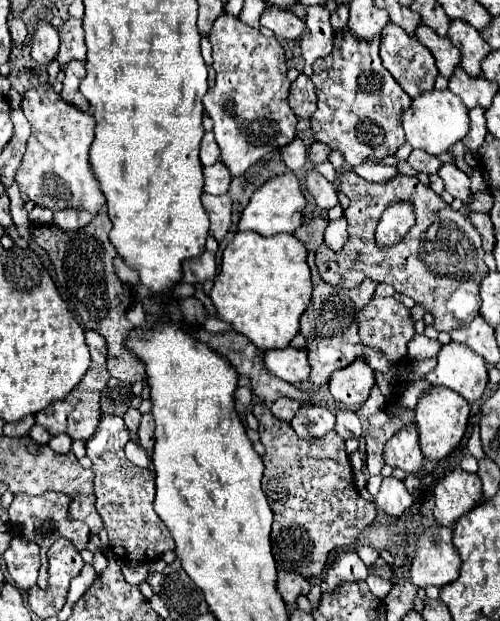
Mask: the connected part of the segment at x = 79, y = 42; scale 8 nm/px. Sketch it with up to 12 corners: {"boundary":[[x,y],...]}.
{"boundary":[[68,18],[60,28],[58,62],[86,62],[82,20]]}

